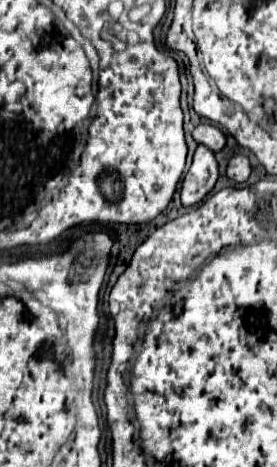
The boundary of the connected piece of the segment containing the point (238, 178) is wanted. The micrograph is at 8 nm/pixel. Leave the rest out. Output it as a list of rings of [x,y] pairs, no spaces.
[[[241,154],[233,156],[227,164],[227,176],[233,180],[233,182],[245,182],[251,174],[251,166],[249,166],[249,160]]]

